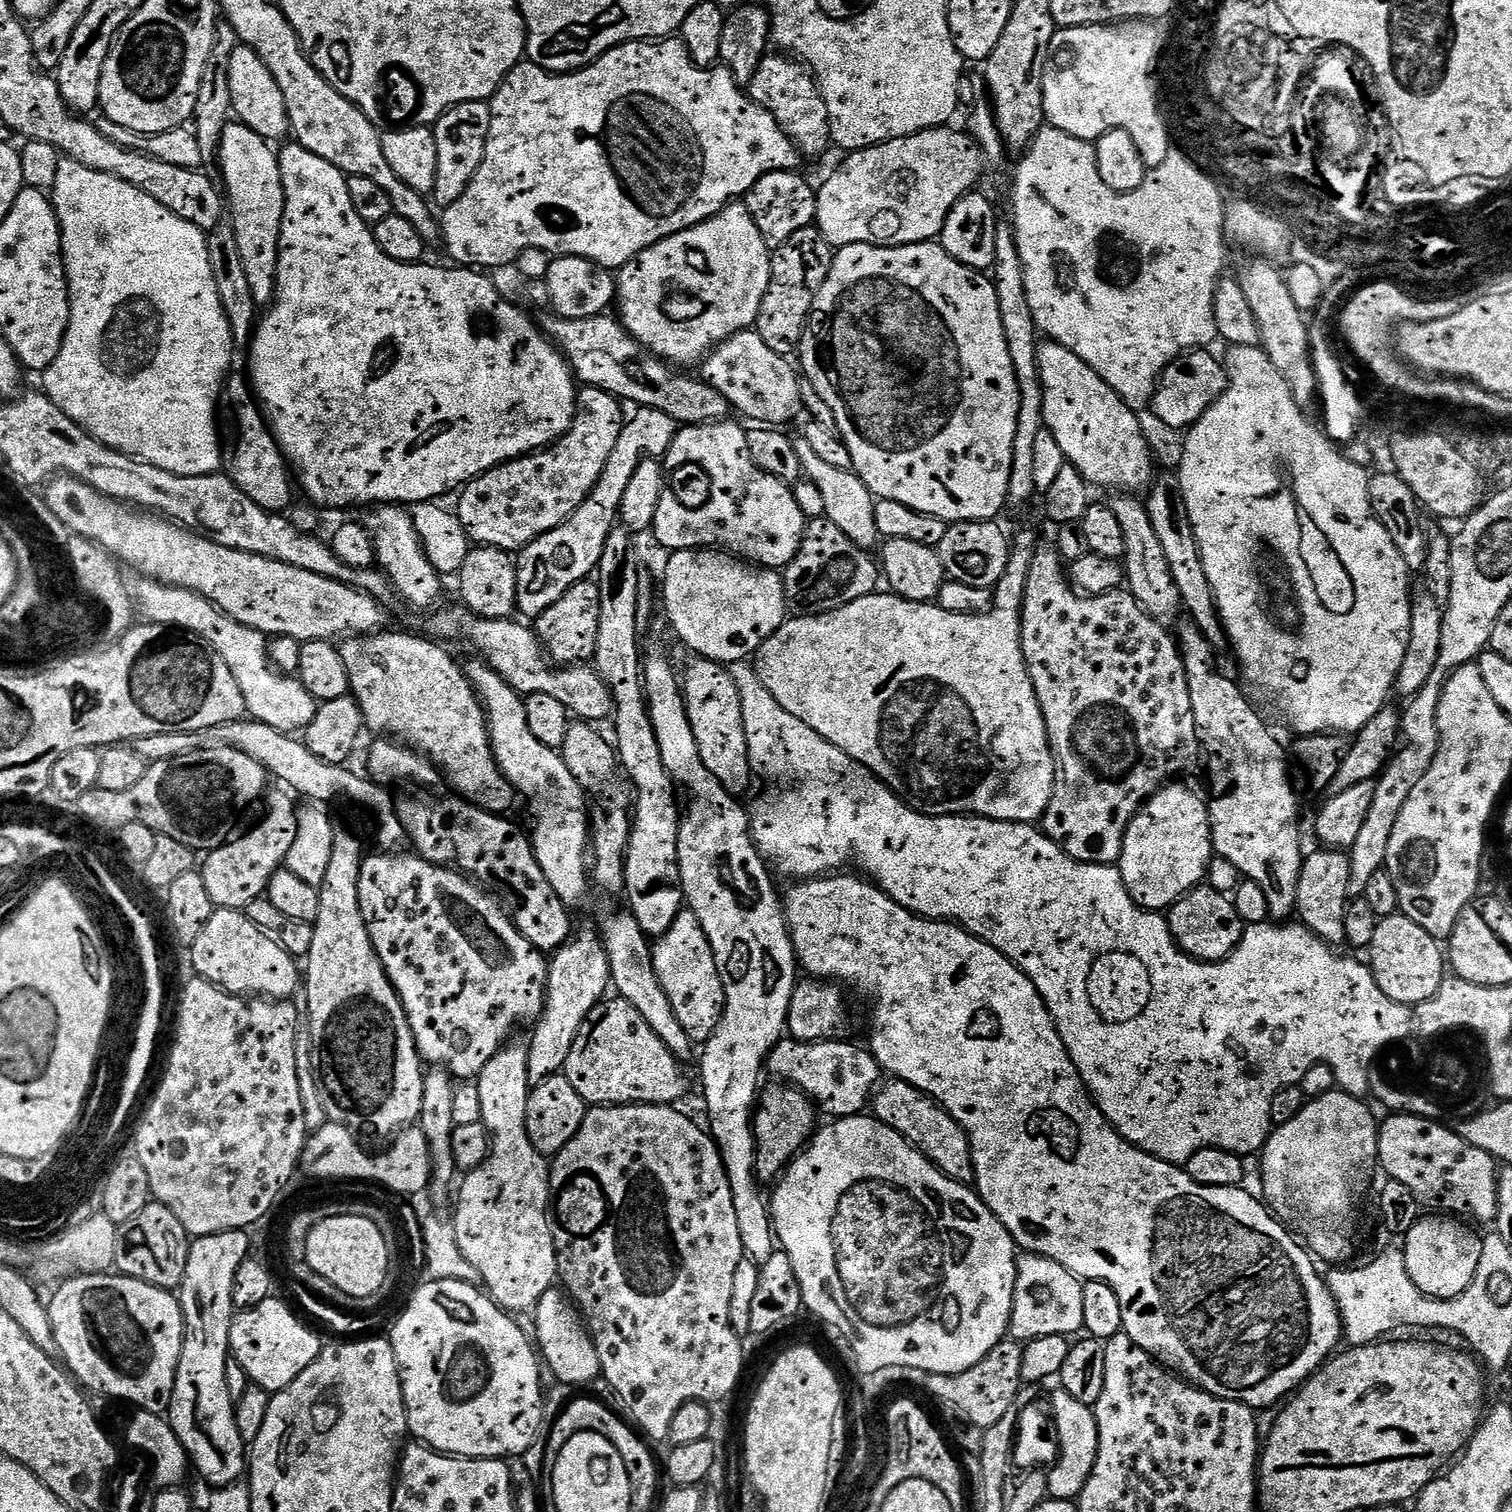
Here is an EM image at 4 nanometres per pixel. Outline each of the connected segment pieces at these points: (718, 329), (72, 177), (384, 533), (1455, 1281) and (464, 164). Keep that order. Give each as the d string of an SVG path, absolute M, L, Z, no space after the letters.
M733 202L719 212L716 216L712 216L706 222L695 224L693 228L682 230L678 234L674 234L670 238L666 238L662 242L658 242L654 246L650 246L646 250L642 250L634 257L629 264L625 264L619 269L616 276L616 299L615 307L620 307L618 311L618 319L624 325L626 331L637 340L643 348L660 357L661 360L669 365L675 366L680 370L688 370L691 364L699 365L711 353L716 345L724 340L730 339L735 332L743 332L751 329L755 325L758 318L758 310L762 306L762 298L766 298L766 290L770 286L770 270L772 269L772 252L766 246L766 242L762 242L762 234L758 234L758 226L754 226L754 218L750 218L750 210L747 203Z
M67 158L61 159L60 165L58 166L58 178L54 182L54 186L50 189L50 199L53 208L56 209L56 217L60 223L60 237L62 238L62 250L64 251L64 273L68 276L70 318L68 319L68 329L66 330L64 341L62 342L62 350L58 350L58 358L54 358L52 365L49 368L45 368L42 373L42 379L44 379L44 385L42 385L43 391L61 410L63 410L63 412L66 413L66 415L68 415L68 417L70 417L70 419L74 422L78 422L78 426L85 428L95 440L100 440L106 446L110 446L119 452L124 452L127 456L135 456L137 460L148 460L154 466L158 466L162 470L184 472L188 476L197 476L198 474L210 474L211 472L221 471L222 432L218 427L218 405L220 403L222 389L226 383L226 377L230 372L228 367L232 364L232 348L234 349L234 341L232 339L232 331L230 330L230 322L226 322L226 314L222 310L222 298L218 298L218 286L214 286L214 270L210 270L210 254L208 253L207 235L198 226L194 226L190 222L178 218L178 214L166 210L166 206L154 202L154 198L150 198L150 194L146 194L142 190L138 190L134 186L130 186L126 182L119 180L106 172L92 170Z
M382 504L371 509L366 519L366 527L372 535L376 564L385 576L392 581L393 589L400 592L416 608L431 609L440 596L440 581L442 576L436 572L423 550L418 532L412 521L411 511L398 504Z
M1443 1214L1421 1215L1420 1221L1408 1231L1407 1236L1403 1237L1402 1251L1406 1258L1406 1270L1414 1286L1418 1286L1422 1294L1439 1300L1458 1298L1467 1290L1470 1282L1474 1282L1474 1274L1478 1274L1478 1262L1482 1262L1482 1246L1484 1245L1481 1233L1478 1234L1475 1230L1477 1231L1475 1227L1469 1226L1459 1218Z
M471 100L454 106L436 121L434 142L438 146L438 178L430 196L437 205L440 203L441 209L458 202L458 198L466 194L466 186L470 186L474 174L478 174L478 166L482 166L482 158L486 154L491 117L491 107L485 101Z

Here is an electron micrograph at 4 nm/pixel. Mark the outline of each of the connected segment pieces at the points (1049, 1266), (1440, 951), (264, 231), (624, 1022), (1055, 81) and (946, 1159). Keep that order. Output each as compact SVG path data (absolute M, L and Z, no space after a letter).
M1021 1251L1016 1258L1014 1306L1008 1323L1011 1339L1027 1342L1034 1338L1050 1338L1050 1334L1075 1337L1084 1327L1082 1322L1082 1290L1080 1277L1066 1270L1057 1260Z
M1403 914L1380 919L1378 930L1374 930L1374 942L1370 942L1366 956L1374 982L1378 982L1382 994L1399 1004L1415 1006L1434 998L1434 994L1438 994L1438 986L1442 986L1446 979L1446 952L1441 941L1426 934L1418 922Z
M229 122L221 130L218 141L219 168L224 175L222 188L230 205L230 220L231 216L233 220L230 226L236 235L238 251L242 253L242 267L246 270L257 305L267 306L276 299L280 231L284 217L284 187L277 149L245 124Z
M619 998L601 1000L586 1018L562 1075L582 1094L589 1106L609 1104L667 1104L675 1105L688 1092L681 1061L677 1060L666 1042L650 1028L650 1022Z
M1125 20L1114 24L1095 24L1094 26L1078 26L1077 28L1060 28L1054 34L1050 42L1048 51L1048 61L1044 67L1044 119L1051 127L1062 130L1074 138L1082 138L1089 142L1095 142L1102 134L1106 134L1115 128L1126 130L1130 138L1134 138L1134 146L1144 159L1144 165L1147 168L1162 168L1164 163L1170 159L1168 144L1170 145L1170 133L1168 125L1164 122L1164 117L1158 110L1156 99L1154 98L1154 86L1152 84L1152 71L1154 62L1152 56L1156 56L1156 43L1158 42L1158 27L1151 20Z
M895 1078L887 1082L889 1084L885 1083L874 1096L875 1119L881 1120L894 1131L901 1132L942 1174L960 1184L975 1185L976 1167L972 1161L972 1144L964 1133L964 1127L937 1100L933 1100L913 1084Z

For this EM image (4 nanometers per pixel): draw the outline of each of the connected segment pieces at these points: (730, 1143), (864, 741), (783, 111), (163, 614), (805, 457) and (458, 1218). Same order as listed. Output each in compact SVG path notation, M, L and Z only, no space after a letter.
M652 648L649 652L647 649L642 656L642 675L644 677L644 695L648 698L648 713L654 722L654 738L658 738L658 750L662 750L662 762L670 774L670 778L676 783L677 789L686 797L686 808L690 813L690 835L687 837L686 843L680 849L684 899L687 907L698 918L698 922L702 922L702 930L706 930L706 938L714 950L714 962L718 966L718 974L722 978L722 986L724 987L724 1013L718 1022L718 1026L714 1030L714 1034L708 1039L708 1043L703 1045L702 1052L704 1052L704 1057L700 1060L700 1084L704 1087L704 1108L708 1111L709 1122L712 1123L710 1135L713 1142L716 1143L716 1148L720 1151L720 1157L722 1158L724 1169L726 1170L726 1178L730 1182L730 1198L734 1198L734 1218L738 1218L738 1234L742 1237L745 1257L761 1265L766 1262L766 1258L770 1258L772 1252L777 1251L778 1241L772 1226L770 1204L766 1199L766 1192L764 1196L763 1190L760 1189L763 1188L761 1181L756 1179L756 1139L752 1133L752 1117L758 1103L758 1093L762 1088L762 1083L760 1084L760 1072L762 1076L766 1068L768 1055L772 1052L772 1047L782 1039L786 1032L788 1011L790 1010L790 998L798 983L798 975L796 976L796 972L798 973L796 948L792 945L791 934L788 933L788 919L784 917L784 905L782 903L781 893L776 893L776 888L772 885L773 873L770 871L769 865L766 863L764 857L761 856L760 849L756 847L756 841L752 839L752 816L750 812L747 812L747 810L740 805L741 801L737 799L737 797L724 789L722 782L718 782L718 778L714 778L714 774L710 774L710 770L706 770L706 762L702 762L702 754L698 754L698 738L694 738L694 730L690 726L690 718L688 717L684 693L682 691L682 680L678 672L676 676L676 668L672 665L671 658L660 648Z
M1020 532L1010 544L1010 555L1008 565L1002 574L1002 578L994 589L994 603L986 612L951 612L950 610L942 610L940 605L935 602L927 604L919 604L913 600L904 600L895 594L887 594L888 596L880 596L881 594L873 594L866 598L858 598L858 602L850 602L846 606L842 606L838 610L830 610L823 612L817 616L811 614L796 614L791 618L785 619L784 625L774 634L770 634L770 638L766 638L766 642L762 642L762 646L757 650L754 657L754 667L758 678L762 682L762 686L766 686L766 690L770 690L770 694L778 702L778 706L782 706L782 710L786 710L790 714L794 714L794 718L802 718L802 722L806 722L806 726L810 726L810 730L814 730L818 734L822 734L822 738L826 738L826 742L830 742L834 746L838 746L838 750L842 750L852 760L857 760L864 768L868 768L875 776L880 779L886 787L892 789L901 800L907 800L912 807L917 808L920 812L925 812L928 816L985 816L991 820L1009 820L1015 824L1031 824L1043 821L1044 812L1050 806L1052 794L1058 787L1058 773L1055 764L1052 761L1052 751L1048 745L1048 735L1042 718L1042 710L1038 706L1038 698L1034 694L1034 686L1030 682L1030 674L1028 667L1024 661L1022 654L1022 642L1020 641L1020 611L1024 605L1024 595L1026 594L1026 578L1030 574L1030 562L1034 562L1034 554L1038 547L1036 536L1032 532Z
M769 54L758 66L758 74L754 74L746 91L758 106L762 106L775 120L782 130L792 139L793 146L800 151L801 157L820 156L832 144L832 131L826 110L826 102L822 98L816 78L801 61L788 54Z
M149 578L140 581L141 584L134 588L139 611L143 615L145 612L148 615L145 617L153 624L174 624L177 628L197 632L206 643L214 646L226 666L230 666L230 674L234 674L234 682L238 682L238 690L242 690L244 707L251 719L289 734L303 733L310 722L314 722L318 702L310 690L306 690L306 686L302 686L295 675L281 674L276 670L271 672L268 669L270 644L263 632L242 626L197 592L160 584Z
M802 438L796 440L796 449L803 475L810 482L814 482L814 486L818 486L818 491L826 502L826 519L834 522L834 526L838 526L838 530L842 530L842 534L846 534L846 538L850 538L850 542L854 542L859 548L875 549L881 539L878 526L874 524L876 500L871 490L862 482L862 478L849 469L830 466L824 459L818 458L810 442Z
M509 1043L501 1048L498 1055L490 1058L490 1062L486 1062L486 1066L480 1071L478 1079L475 1081L478 1086L478 1095L482 1101L482 1123L484 1129L488 1131L490 1137L490 1151L488 1156L482 1162L482 1166L478 1166L473 1172L467 1173L459 1181L458 1192L460 1188L460 1201L456 1204L456 1212L454 1211L453 1226L457 1232L458 1248L470 1262L471 1266L482 1274L484 1279L483 1287L486 1289L489 1296L500 1305L501 1308L509 1313L517 1314L516 1312L524 1312L535 1309L537 1302L542 1298L542 1294L546 1294L554 1287L558 1280L556 1270L556 1243L554 1242L554 1234L552 1233L552 1221L550 1219L550 1164L549 1161L542 1155L534 1146L534 1142L530 1142L530 1134L526 1134L526 1102L530 1085L528 1082L528 1053L523 1043Z

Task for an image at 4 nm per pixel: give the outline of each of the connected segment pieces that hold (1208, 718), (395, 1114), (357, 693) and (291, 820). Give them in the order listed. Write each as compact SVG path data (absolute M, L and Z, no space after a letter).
M1184 623L1179 625L1178 647L1190 686L1196 736L1212 783L1208 813L1215 855L1230 862L1241 877L1258 882L1266 894L1269 917L1284 920L1293 915L1306 855L1300 849L1300 800L1288 777L1286 748L1272 737L1243 690L1216 669L1217 649L1196 624Z
M337 831L334 850L330 854L330 866L319 887L318 918L312 925L314 942L310 945L310 954L306 957L306 1022L312 1035L314 1070L316 1081L320 1083L324 1095L327 1119L346 1126L352 1133L361 1137L391 1137L419 1121L426 1068L421 1061L420 1051L416 1049L416 1039L410 1028L406 1010L372 945L368 927L362 916L358 886L365 859L363 842L352 832Z
M388 631L356 634L339 645L342 662L346 662L346 674L352 683L350 695L362 710L367 731L395 738L399 743L427 757L440 769L446 780L456 787L453 788L455 795L487 812L507 813L507 808L512 804L514 789L492 753L484 707L472 689L467 671L461 665L459 668L455 658L444 649L447 647L441 646L435 639L423 635L411 636L408 632Z
M284 792L277 794L276 808L266 809L264 817L245 836L237 835L203 857L206 891L216 908L247 909L250 902L267 893L274 874L285 867L290 846L294 846L294 834L298 834L298 818L297 805L292 804L293 797Z

